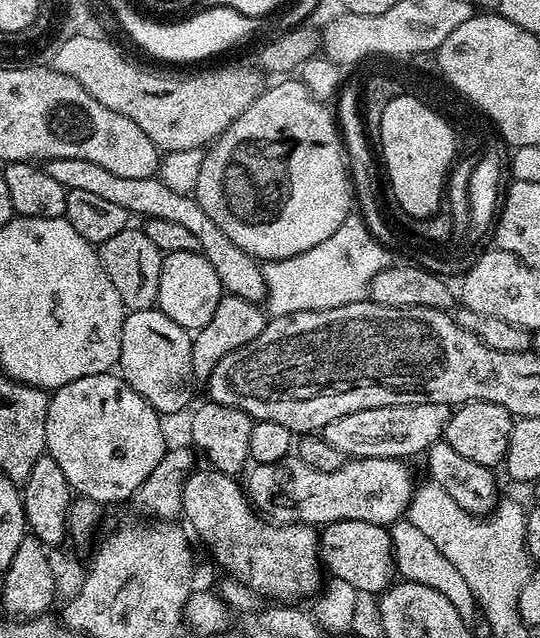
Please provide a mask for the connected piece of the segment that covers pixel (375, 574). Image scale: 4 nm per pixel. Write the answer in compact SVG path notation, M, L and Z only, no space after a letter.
M358 520L331 522L320 529L319 551L328 575L343 579L358 593L380 594L394 583L393 543L386 525Z

